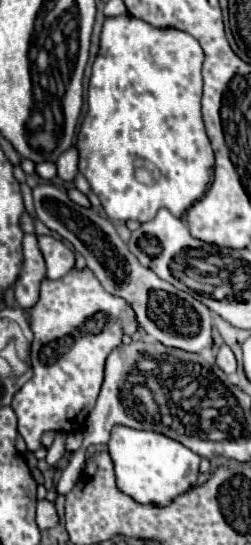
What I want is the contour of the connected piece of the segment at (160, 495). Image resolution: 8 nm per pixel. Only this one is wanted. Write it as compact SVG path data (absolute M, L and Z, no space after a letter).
M115 425L107 447L115 465L117 489L141 505L167 507L175 497L189 491L199 477L201 457L163 433Z

